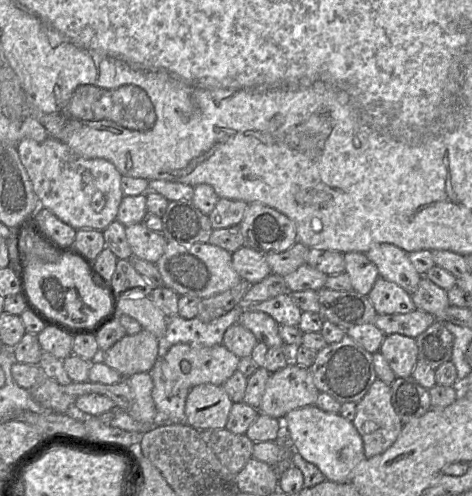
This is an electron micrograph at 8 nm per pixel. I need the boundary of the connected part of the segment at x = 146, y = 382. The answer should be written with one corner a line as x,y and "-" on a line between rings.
149,372
136,373
127,380
133,392
129,414
143,425
158,425
158,412
152,398
153,381

